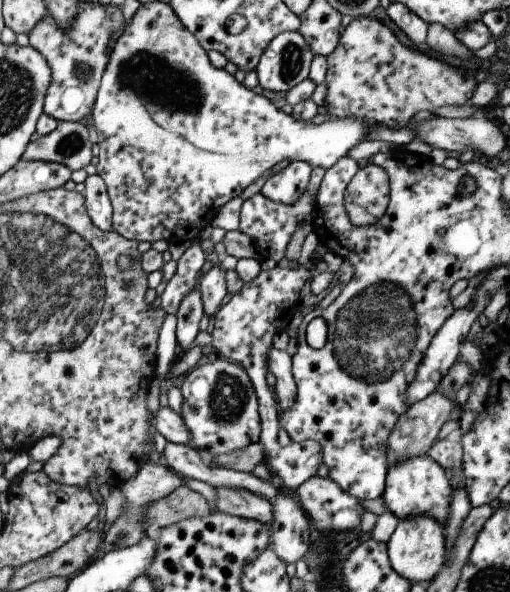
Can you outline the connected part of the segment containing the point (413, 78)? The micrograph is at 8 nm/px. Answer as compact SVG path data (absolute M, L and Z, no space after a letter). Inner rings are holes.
M361 16L359 18L355 18L351 21L351 23L345 28L345 31L340 34L339 44L337 48L329 54L327 57L327 64L329 64L329 68L327 68L327 74L325 77L325 81L328 86L328 93L326 95L324 106L327 109L327 112L330 117L335 118L362 118L369 122L375 124L383 124L391 130L401 130L405 128L405 125L415 116L417 116L418 112L421 111L431 111L443 107L443 106L461 106L465 104L468 100L473 96L473 92L475 92L477 86L479 85L479 81L475 77L474 74L467 72L467 70L462 67L451 66L447 64L443 60L439 60L435 55L425 54L418 49L411 49L408 46L405 46L403 43L399 41L397 36L381 21L376 18L369 16Z

